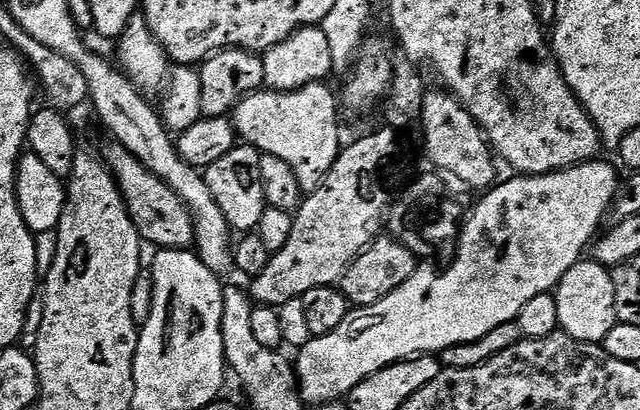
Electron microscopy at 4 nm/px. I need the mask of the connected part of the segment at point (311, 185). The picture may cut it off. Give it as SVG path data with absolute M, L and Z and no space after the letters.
M324 82L306 84L297 90L269 90L261 88L254 94L248 94L242 99L230 117L236 125L237 135L247 145L256 147L261 154L278 156L278 160L286 160L290 164L294 176L298 176L298 184L302 184L305 195L310 195L320 187L322 180L334 168L334 160L342 149L340 142L340 118L336 115L338 110L338 94Z

